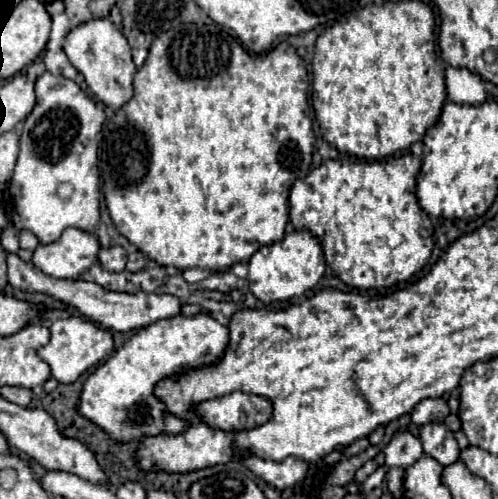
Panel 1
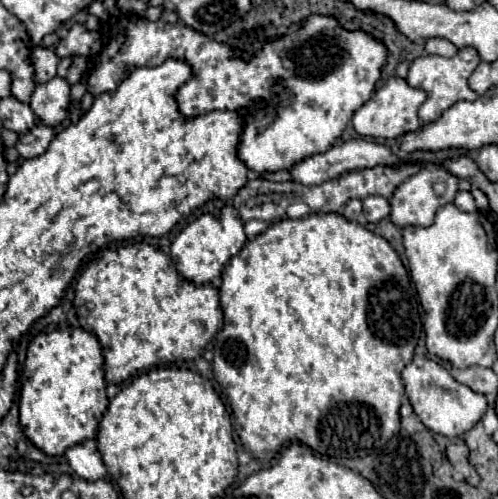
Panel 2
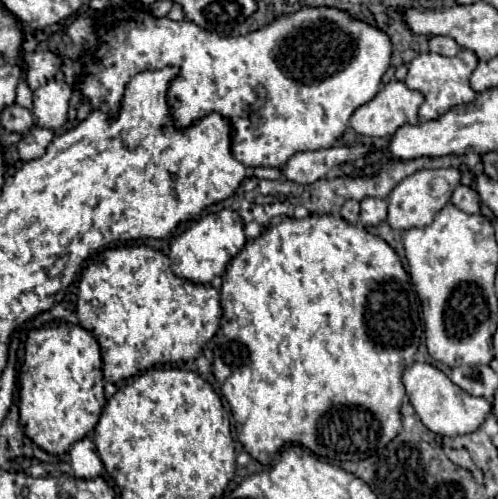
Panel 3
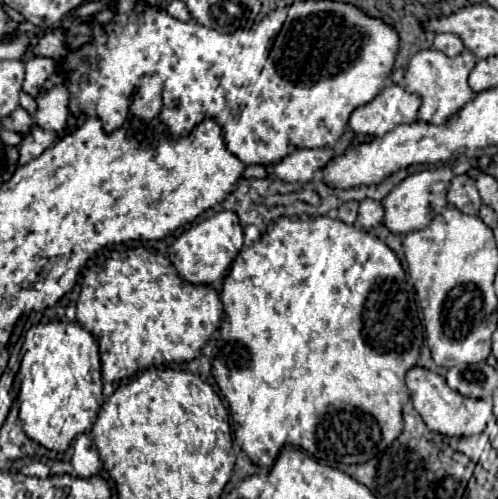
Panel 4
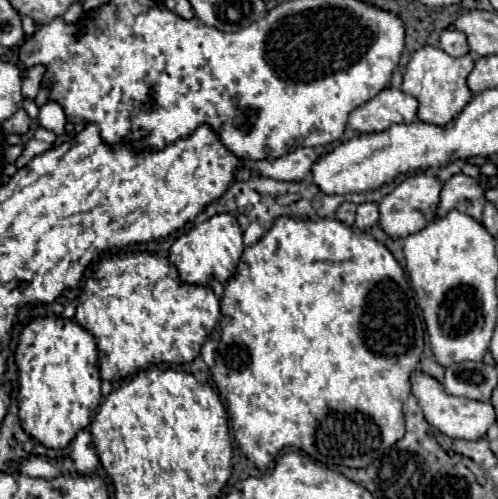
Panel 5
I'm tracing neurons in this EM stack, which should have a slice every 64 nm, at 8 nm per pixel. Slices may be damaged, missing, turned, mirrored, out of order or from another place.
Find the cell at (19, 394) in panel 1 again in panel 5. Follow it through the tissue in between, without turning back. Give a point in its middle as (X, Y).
(454, 42)

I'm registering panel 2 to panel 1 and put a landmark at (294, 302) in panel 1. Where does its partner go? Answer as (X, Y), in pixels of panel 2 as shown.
(192, 211)

